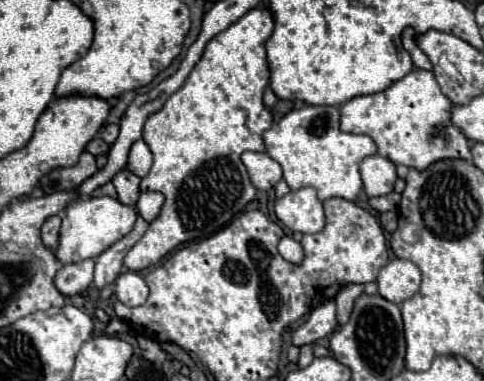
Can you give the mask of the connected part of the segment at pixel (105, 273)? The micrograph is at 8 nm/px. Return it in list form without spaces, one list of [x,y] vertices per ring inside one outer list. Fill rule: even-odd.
[[[137,216],[137,222],[135,222],[133,230],[125,238],[121,238],[119,242],[115,242],[111,248],[107,248],[101,256],[97,256],[97,264],[95,264],[95,286],[97,288],[105,288],[105,286],[115,282],[115,278],[121,274],[123,256],[145,234],[147,226],[149,224],[141,216]]]

